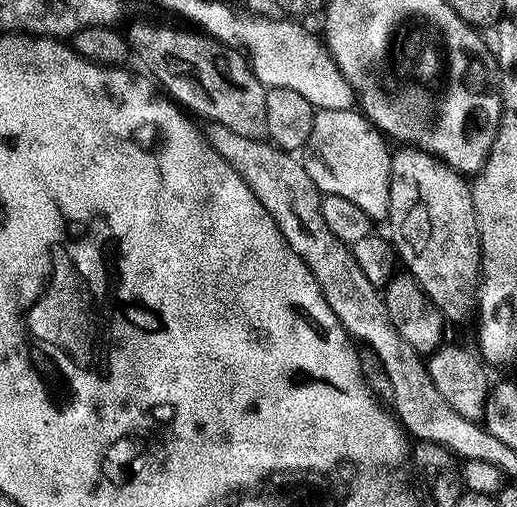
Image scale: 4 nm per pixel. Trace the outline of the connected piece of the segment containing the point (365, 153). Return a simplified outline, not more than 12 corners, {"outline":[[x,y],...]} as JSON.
{"outline":[[355,107],[321,108],[302,163],[387,221],[393,153]]}

